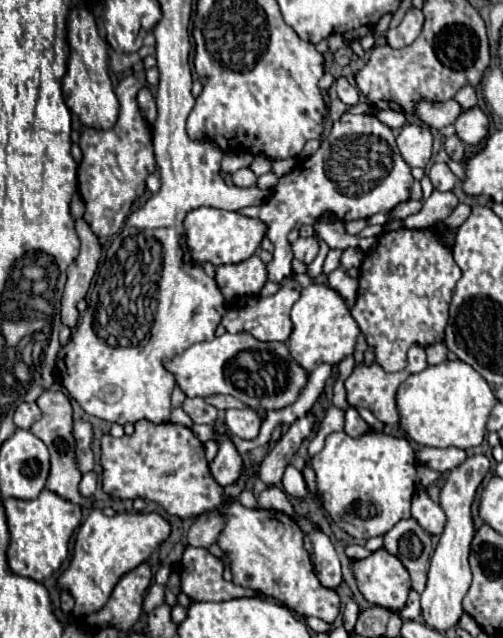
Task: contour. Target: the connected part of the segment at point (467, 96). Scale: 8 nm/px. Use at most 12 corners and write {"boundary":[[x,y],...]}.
{"boundary":[[465,85],[457,91],[455,101],[463,109],[477,105],[475,89]]}

